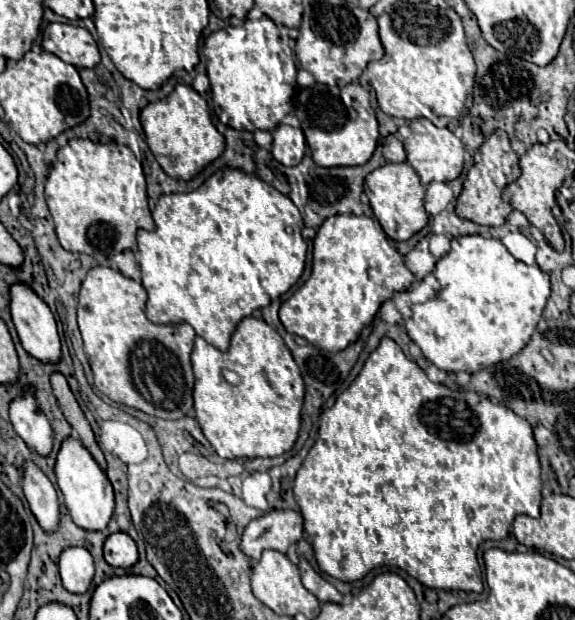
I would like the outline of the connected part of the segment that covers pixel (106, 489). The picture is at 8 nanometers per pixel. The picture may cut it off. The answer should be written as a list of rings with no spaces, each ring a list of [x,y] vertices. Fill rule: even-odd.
[[[68,436],[62,440],[60,452],[56,456],[54,472],[56,472],[58,488],[64,494],[64,504],[72,520],[84,530],[104,530],[114,512],[114,490],[104,470],[98,466],[94,456],[78,438]]]

